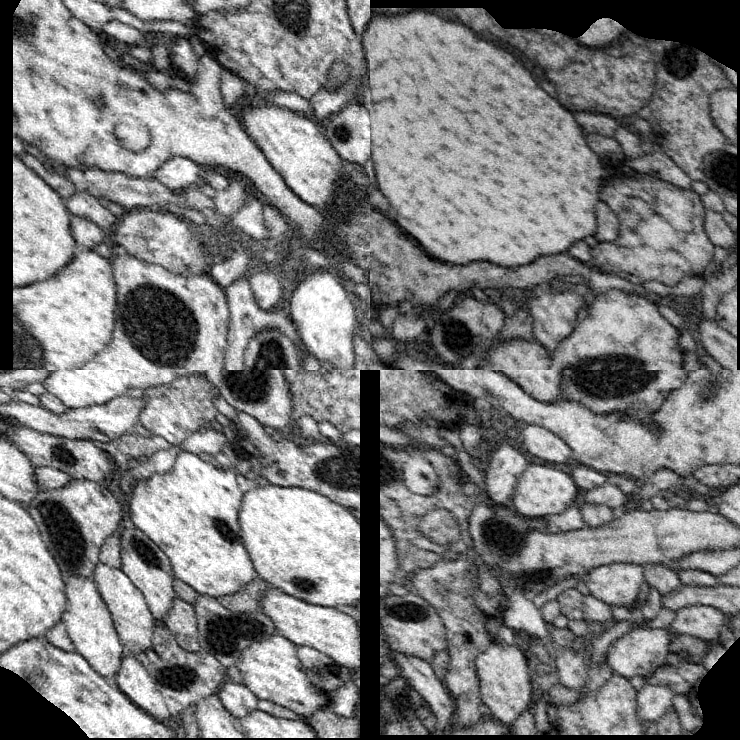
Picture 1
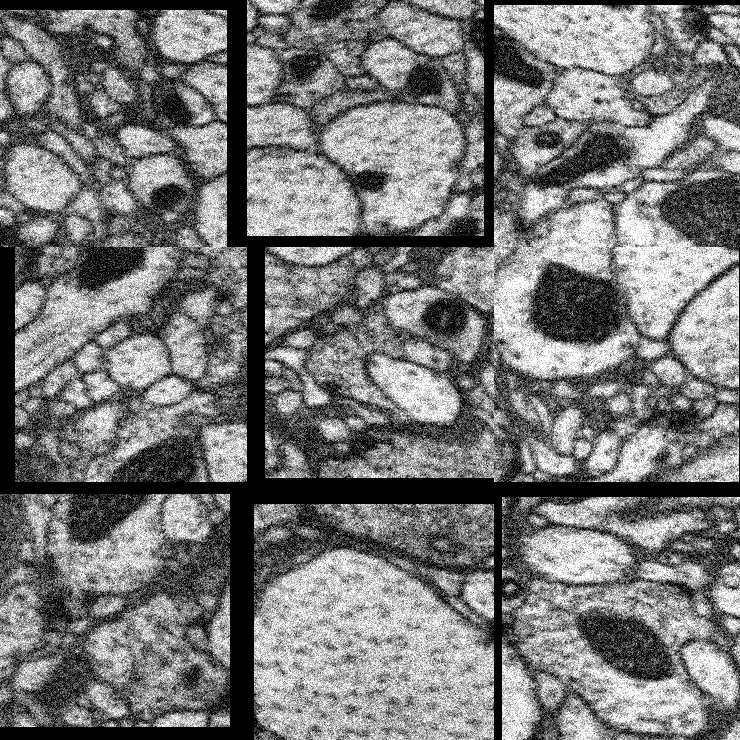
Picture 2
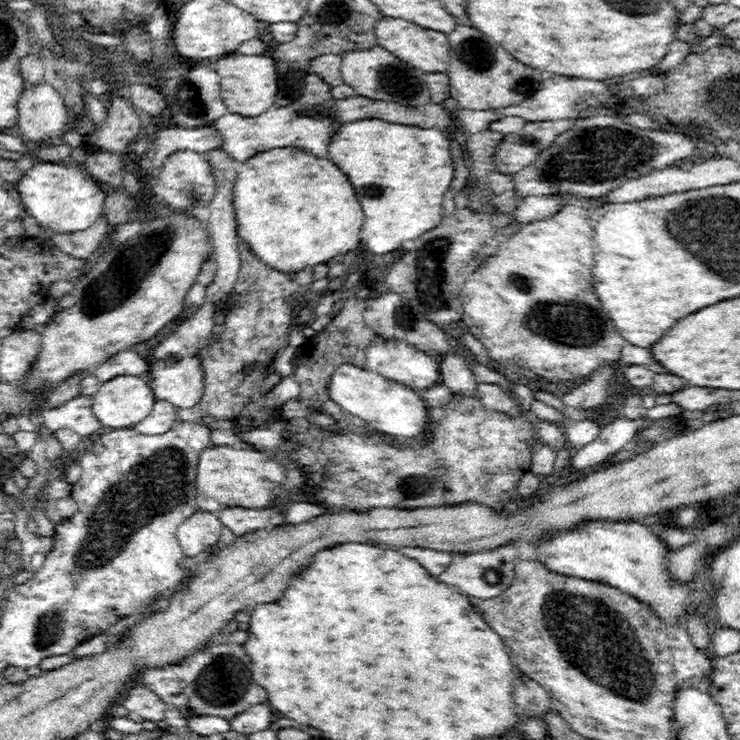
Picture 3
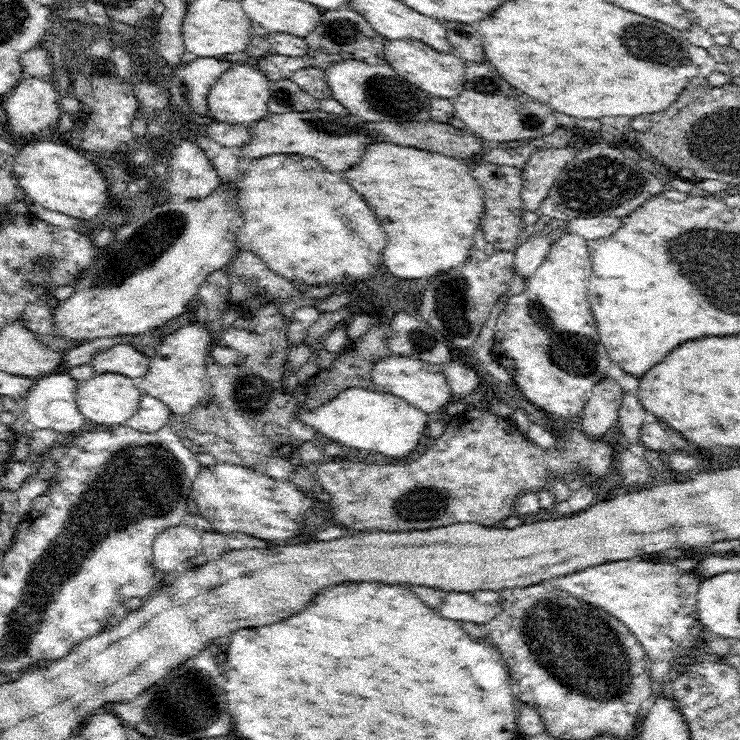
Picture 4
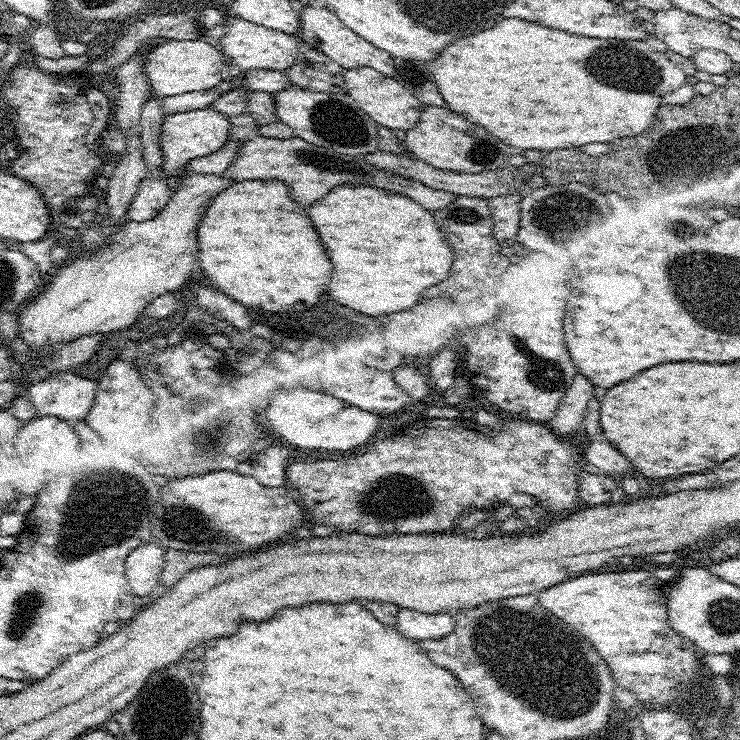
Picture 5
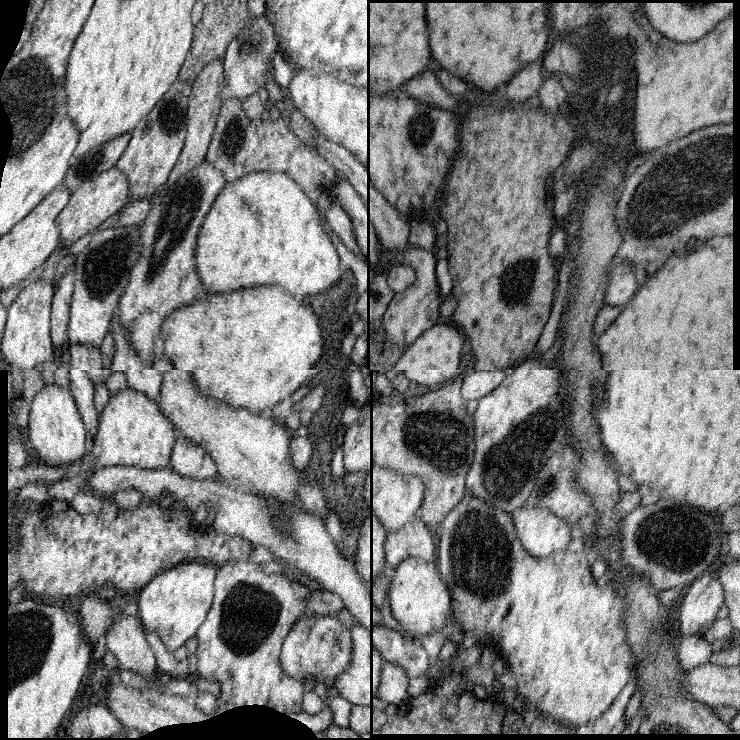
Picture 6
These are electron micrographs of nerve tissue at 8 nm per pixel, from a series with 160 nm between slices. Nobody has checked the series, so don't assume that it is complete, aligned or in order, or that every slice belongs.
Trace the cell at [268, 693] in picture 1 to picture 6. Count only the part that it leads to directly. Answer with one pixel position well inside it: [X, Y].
[133, 432]

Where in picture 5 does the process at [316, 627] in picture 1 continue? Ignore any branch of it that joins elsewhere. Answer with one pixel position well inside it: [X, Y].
[311, 171]

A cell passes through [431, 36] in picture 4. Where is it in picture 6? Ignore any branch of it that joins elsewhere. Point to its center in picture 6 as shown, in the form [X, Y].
[29, 243]

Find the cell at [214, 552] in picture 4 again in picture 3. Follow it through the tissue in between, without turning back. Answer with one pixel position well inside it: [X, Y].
[240, 522]

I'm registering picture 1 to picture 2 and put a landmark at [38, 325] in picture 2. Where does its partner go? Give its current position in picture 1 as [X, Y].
[615, 559]

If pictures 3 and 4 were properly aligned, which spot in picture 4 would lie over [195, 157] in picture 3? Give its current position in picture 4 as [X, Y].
[194, 156]

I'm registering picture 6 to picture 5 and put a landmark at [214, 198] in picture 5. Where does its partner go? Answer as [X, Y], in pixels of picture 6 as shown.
[201, 397]

